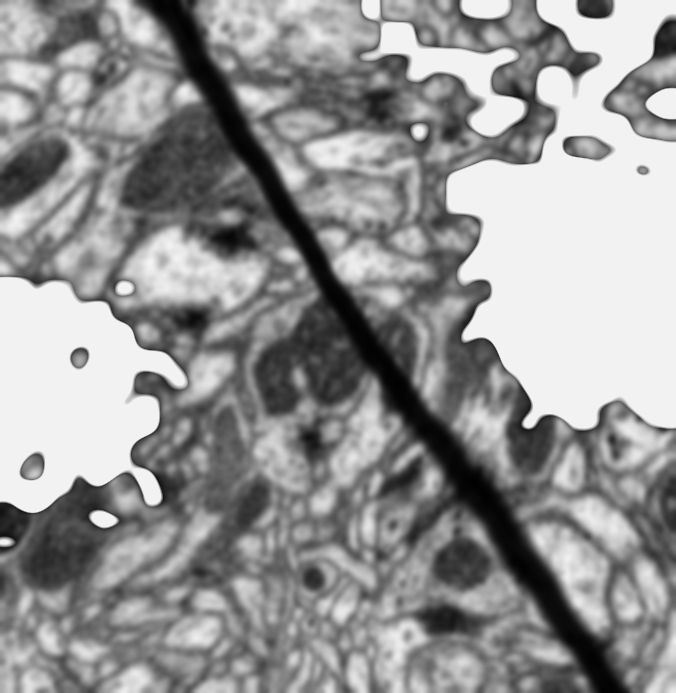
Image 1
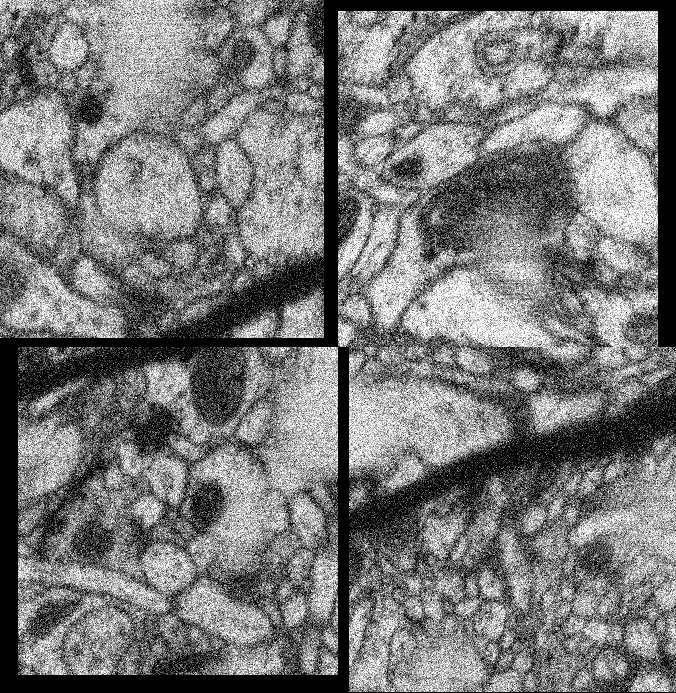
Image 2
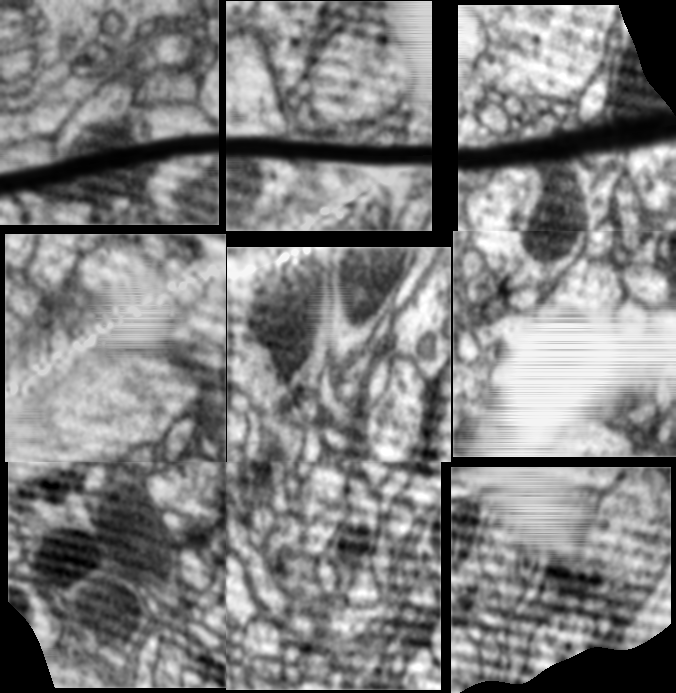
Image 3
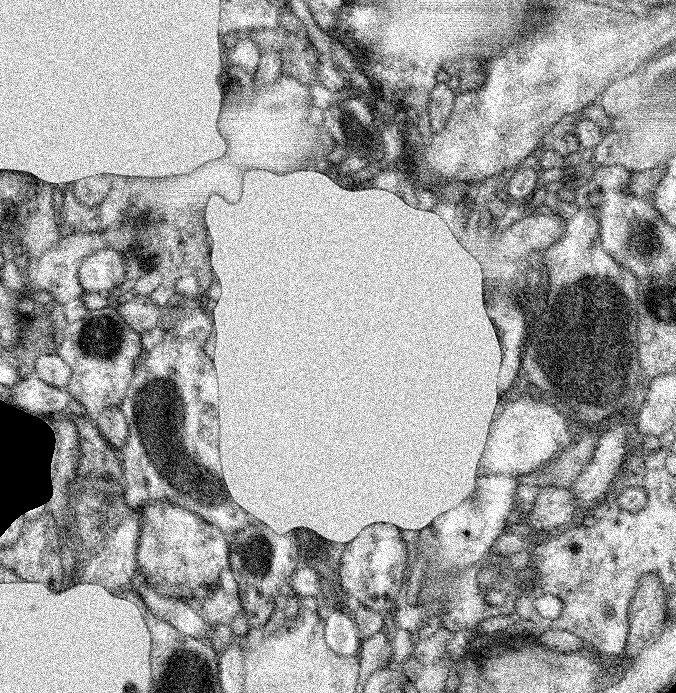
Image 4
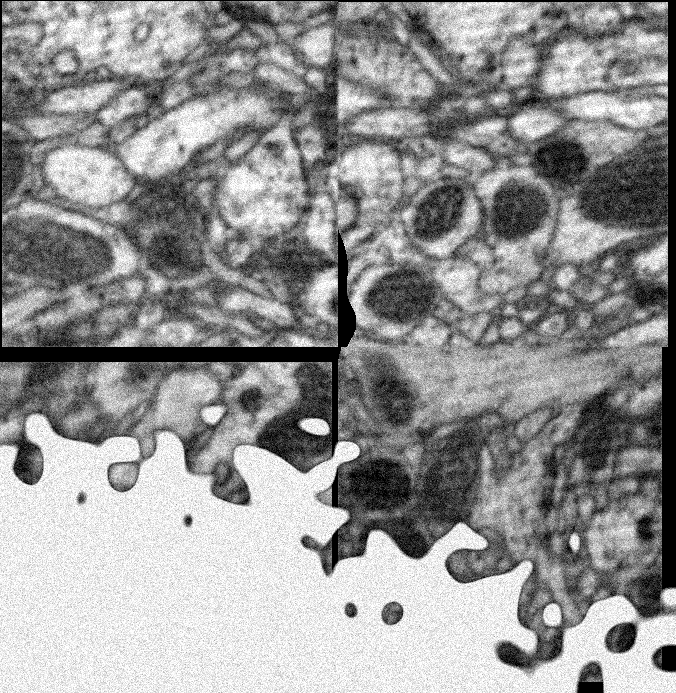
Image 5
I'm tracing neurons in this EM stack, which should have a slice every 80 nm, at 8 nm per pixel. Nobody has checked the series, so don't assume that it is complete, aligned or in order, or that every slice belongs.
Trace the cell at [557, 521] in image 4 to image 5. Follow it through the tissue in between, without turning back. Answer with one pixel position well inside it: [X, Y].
[131, 103]

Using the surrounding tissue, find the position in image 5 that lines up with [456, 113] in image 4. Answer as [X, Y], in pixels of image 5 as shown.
[526, 410]

